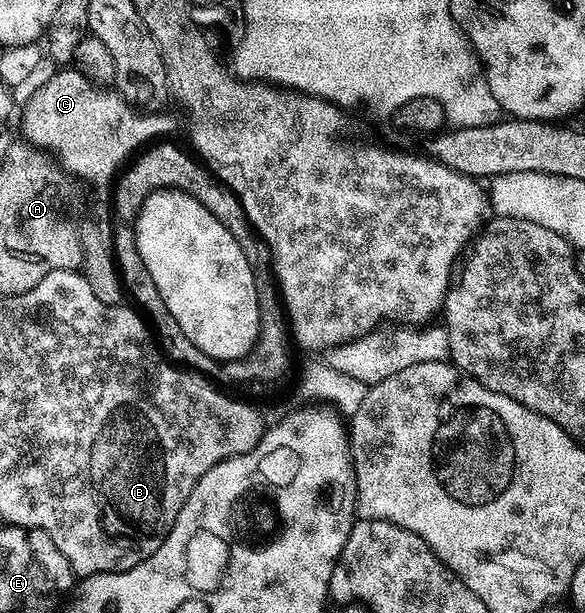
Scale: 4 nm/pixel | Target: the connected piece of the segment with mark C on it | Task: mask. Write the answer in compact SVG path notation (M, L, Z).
M75 68L57 69L55 77L47 81L22 110L23 137L54 152L68 173L75 174L85 183L111 183L133 155L165 136L172 136L170 134L176 130L174 115L141 112L115 89L96 85Z

